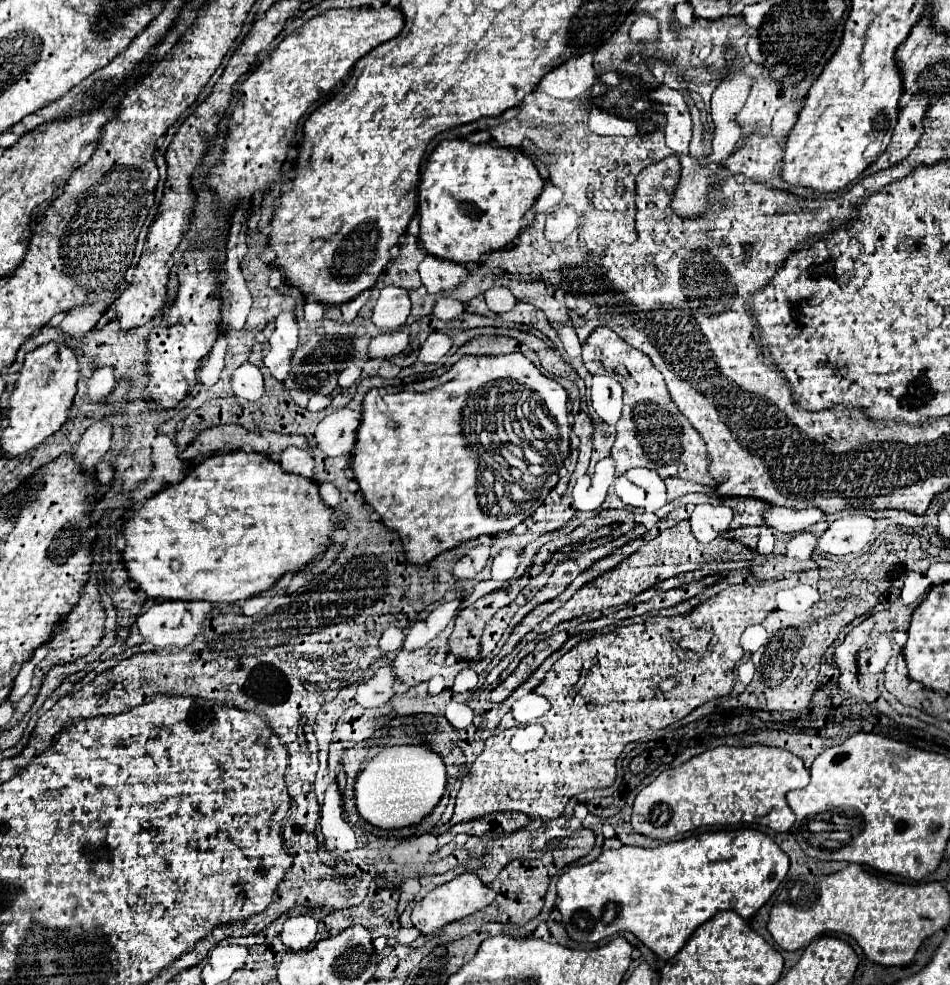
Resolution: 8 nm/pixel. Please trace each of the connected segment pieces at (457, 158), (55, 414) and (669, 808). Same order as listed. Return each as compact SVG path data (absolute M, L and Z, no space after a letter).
M443 140L421 176L419 240L437 258L457 264L479 262L485 254L503 250L525 228L525 214L533 208L545 182L533 160L515 148Z
M49 342L27 354L17 380L17 388L9 398L9 426L3 430L1 436L3 456L15 458L37 448L45 438L55 434L65 424L77 392L79 372L81 368L77 362L77 354L65 342Z
M719 746L707 750L689 762L661 772L649 786L645 786L633 804L631 826L635 832L649 836L649 838L673 838L677 834L695 830L699 826L711 824L763 824L773 828L775 832L787 832L795 824L795 814L789 808L785 794L789 790L805 788L809 784L809 770L803 766L803 760L783 748L769 748L769 746L747 746L747 748L731 748Z

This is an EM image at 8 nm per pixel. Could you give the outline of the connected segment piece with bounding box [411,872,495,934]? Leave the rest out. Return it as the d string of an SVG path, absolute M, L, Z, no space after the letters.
M465 872L457 878L453 878L451 882L447 884L441 884L437 886L435 890L431 890L421 902L417 902L413 906L413 914L411 914L411 920L413 920L413 926L421 932L421 934L435 934L437 930L441 930L443 926L451 924L451 922L457 922L477 910L483 910L485 906L489 906L491 902L495 900L495 892L485 886L477 874L471 874L471 872Z

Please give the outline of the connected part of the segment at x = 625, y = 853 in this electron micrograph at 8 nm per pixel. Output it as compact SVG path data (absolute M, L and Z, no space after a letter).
M743 828L703 832L657 848L621 846L619 850L603 850L595 862L575 866L559 878L557 908L563 918L561 924L575 942L599 942L615 932L627 930L633 932L659 958L669 960L685 946L693 930L713 918L717 912L733 910L745 920L751 918L771 898L787 870L787 854L759 830Z

